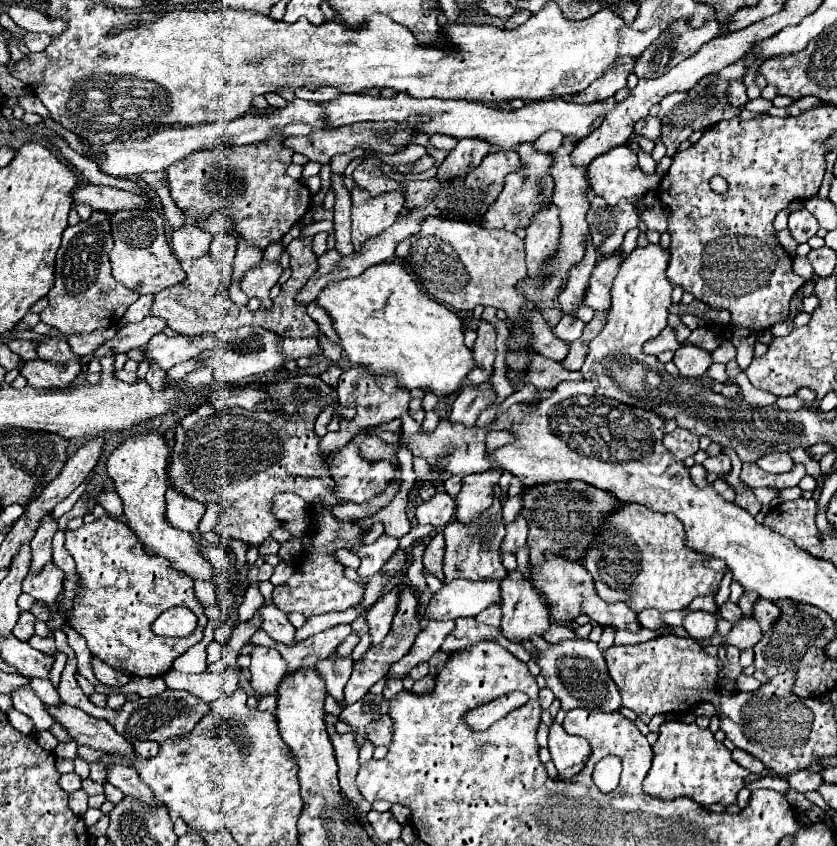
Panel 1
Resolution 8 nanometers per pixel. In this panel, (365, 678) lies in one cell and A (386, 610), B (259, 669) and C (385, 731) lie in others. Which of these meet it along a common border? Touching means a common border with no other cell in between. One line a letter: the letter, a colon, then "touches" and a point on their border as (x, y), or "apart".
A: touches (392, 619)
B: apart
C: apart

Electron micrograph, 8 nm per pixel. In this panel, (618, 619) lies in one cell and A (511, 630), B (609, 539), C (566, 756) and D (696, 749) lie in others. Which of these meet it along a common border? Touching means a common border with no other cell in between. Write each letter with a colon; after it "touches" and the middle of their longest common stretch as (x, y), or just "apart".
A: touches (549, 613)
B: touches (601, 595)
C: apart
D: apart

